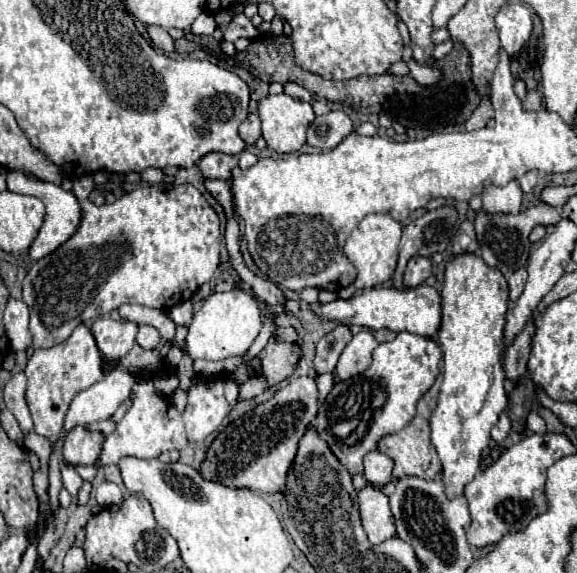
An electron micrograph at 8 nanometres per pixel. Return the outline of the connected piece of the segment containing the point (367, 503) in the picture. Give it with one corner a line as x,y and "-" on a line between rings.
373,486
359,490
359,512
371,544
381,544
395,536
395,518
389,510
389,498
381,490

